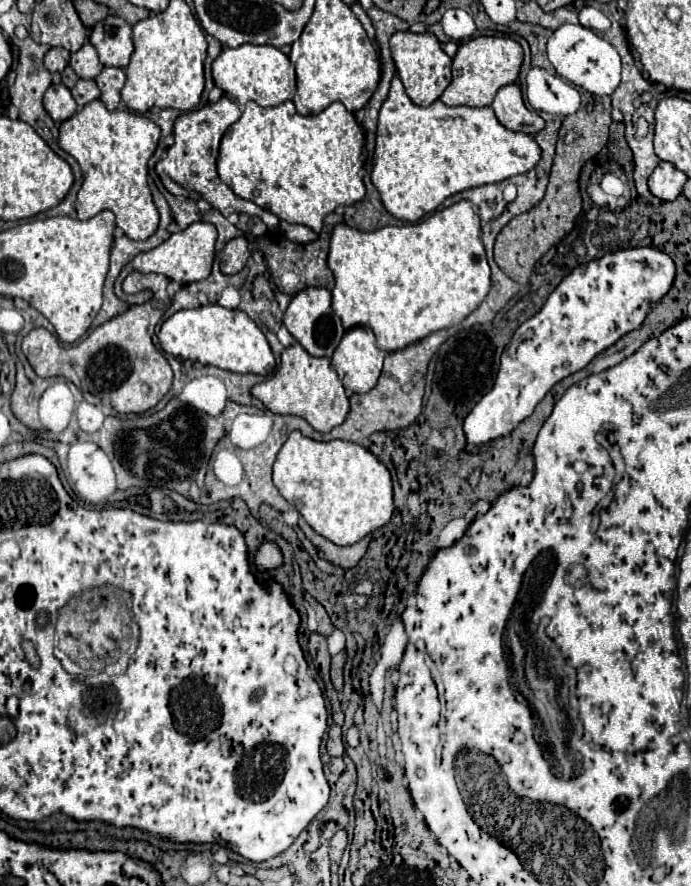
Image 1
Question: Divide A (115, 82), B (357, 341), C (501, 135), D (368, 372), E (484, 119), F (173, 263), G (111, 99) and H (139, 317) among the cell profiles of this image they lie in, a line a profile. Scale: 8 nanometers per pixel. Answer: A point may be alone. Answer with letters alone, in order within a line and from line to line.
A G
B D
C E
F
H

